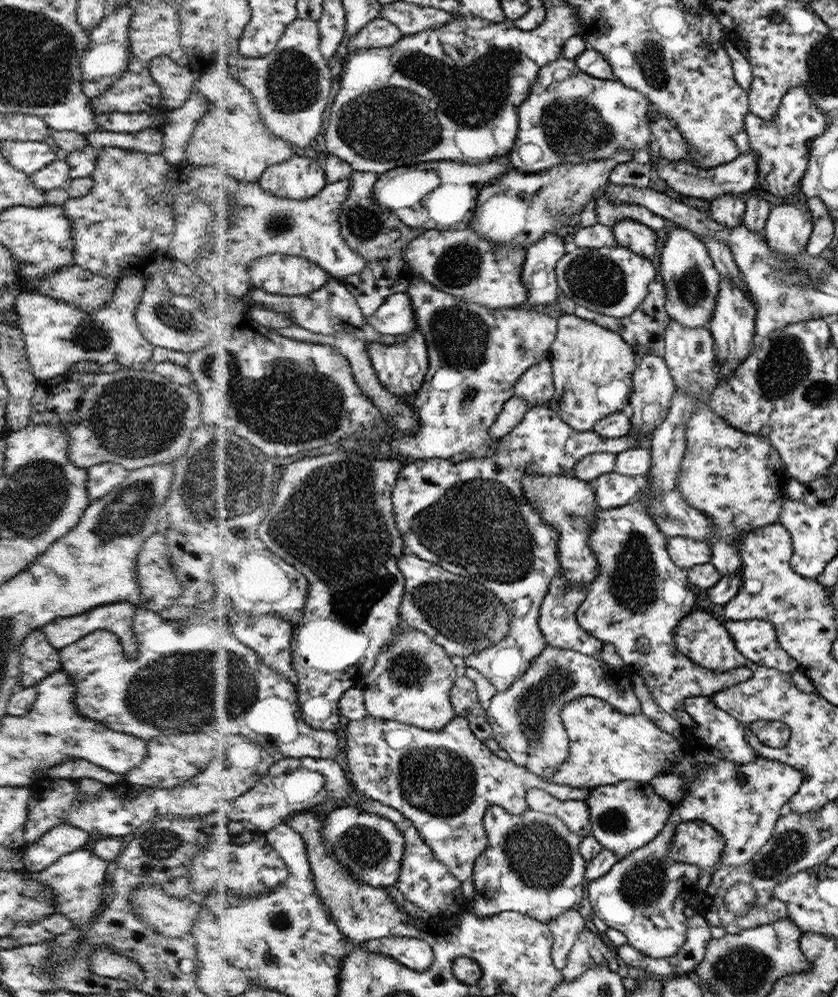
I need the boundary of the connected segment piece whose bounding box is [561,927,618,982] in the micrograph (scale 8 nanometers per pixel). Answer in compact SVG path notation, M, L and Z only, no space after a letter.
M591 927L580 933L574 947L569 952L566 966L561 970L562 979L574 981L588 970L588 964L608 965L612 971L618 969L617 953L612 953L601 935Z

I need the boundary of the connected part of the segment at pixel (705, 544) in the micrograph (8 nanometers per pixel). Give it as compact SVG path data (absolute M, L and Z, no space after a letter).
M669 537L668 552L680 568L696 567L711 562L712 550L708 541L694 540L694 538Z

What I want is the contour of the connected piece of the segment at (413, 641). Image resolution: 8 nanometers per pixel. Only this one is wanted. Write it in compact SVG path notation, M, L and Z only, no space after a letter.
M406 626L406 631L396 633L394 641L386 645L386 651L382 651L374 670L367 674L362 688L367 696L370 716L438 731L444 730L457 717L451 694L459 678L458 668L444 645L422 630Z

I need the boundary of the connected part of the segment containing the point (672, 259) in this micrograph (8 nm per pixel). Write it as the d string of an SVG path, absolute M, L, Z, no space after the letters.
M678 225L672 230L663 248L663 263L660 265L662 284L667 289L666 308L670 319L676 319L687 328L710 327L715 302L719 297L720 273L708 252L707 243L695 232Z

